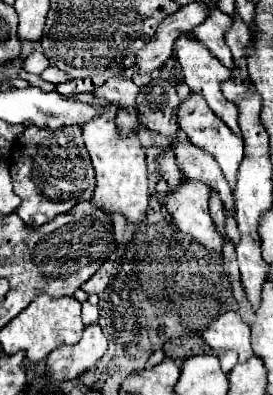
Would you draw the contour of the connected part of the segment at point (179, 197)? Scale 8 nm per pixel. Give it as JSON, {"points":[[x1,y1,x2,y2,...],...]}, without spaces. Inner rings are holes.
{"points":[[160,180,158,186,156,186,156,190,158,190,158,194,160,194,160,202,162,202,162,204,168,208,168,212,174,216,178,228,180,228,182,232,190,234,190,236,192,236,200,246,204,246,206,250,222,254,224,244,232,244,234,248,240,244,240,232,238,232,238,226,236,226,236,218,234,218,230,212,226,212,226,222,224,222,222,232,220,232,220,228,212,222,210,210,208,210,210,190,208,190,208,186,204,186,202,182,186,180,186,184,184,184,178,192,168,194,168,184,166,184,164,180]]}

